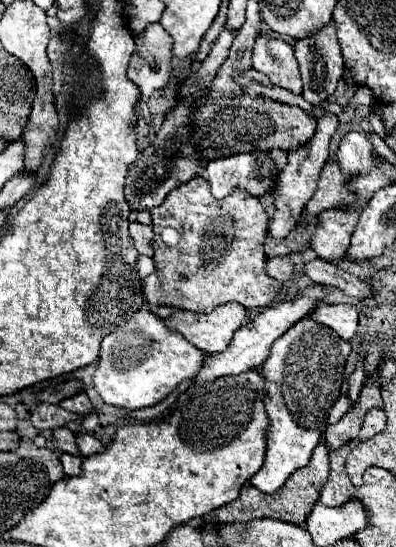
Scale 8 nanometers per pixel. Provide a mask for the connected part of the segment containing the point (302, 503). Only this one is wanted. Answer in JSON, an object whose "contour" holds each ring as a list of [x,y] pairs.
{"contour":[[[321,440],[317,444],[317,450],[313,452],[313,458],[309,460],[309,466],[297,470],[297,474],[293,474],[293,478],[289,478],[289,482],[285,482],[285,486],[281,486],[281,490],[277,490],[277,494],[261,494],[261,490],[257,490],[255,486],[251,486],[249,482],[243,484],[241,494],[237,500],[229,502],[227,506],[221,506],[213,512],[213,520],[217,522],[217,526],[221,524],[235,524],[235,522],[253,522],[259,518],[277,518],[289,524],[305,524],[305,518],[309,516],[309,510],[315,506],[315,502],[319,500],[319,490],[323,486],[323,482],[329,478],[329,446],[325,440]]]}

